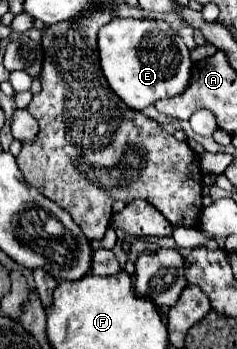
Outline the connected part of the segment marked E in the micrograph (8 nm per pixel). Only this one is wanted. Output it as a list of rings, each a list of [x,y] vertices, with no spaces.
[[[115,17],[99,31],[99,63],[109,87],[131,109],[145,109],[157,99],[175,97],[191,79],[189,49],[183,39],[159,19],[121,19]]]

